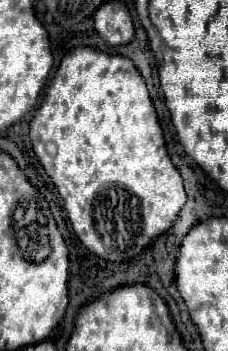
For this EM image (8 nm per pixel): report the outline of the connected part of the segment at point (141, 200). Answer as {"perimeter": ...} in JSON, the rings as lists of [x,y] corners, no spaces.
{"perimeter":[[[76,47],[70,51],[62,59],[30,121],[30,139],[40,165],[64,201],[64,209],[78,239],[94,255],[112,263],[128,261],[178,221],[186,203],[184,181],[166,151],[148,87],[128,57],[108,55],[92,47]]]}

